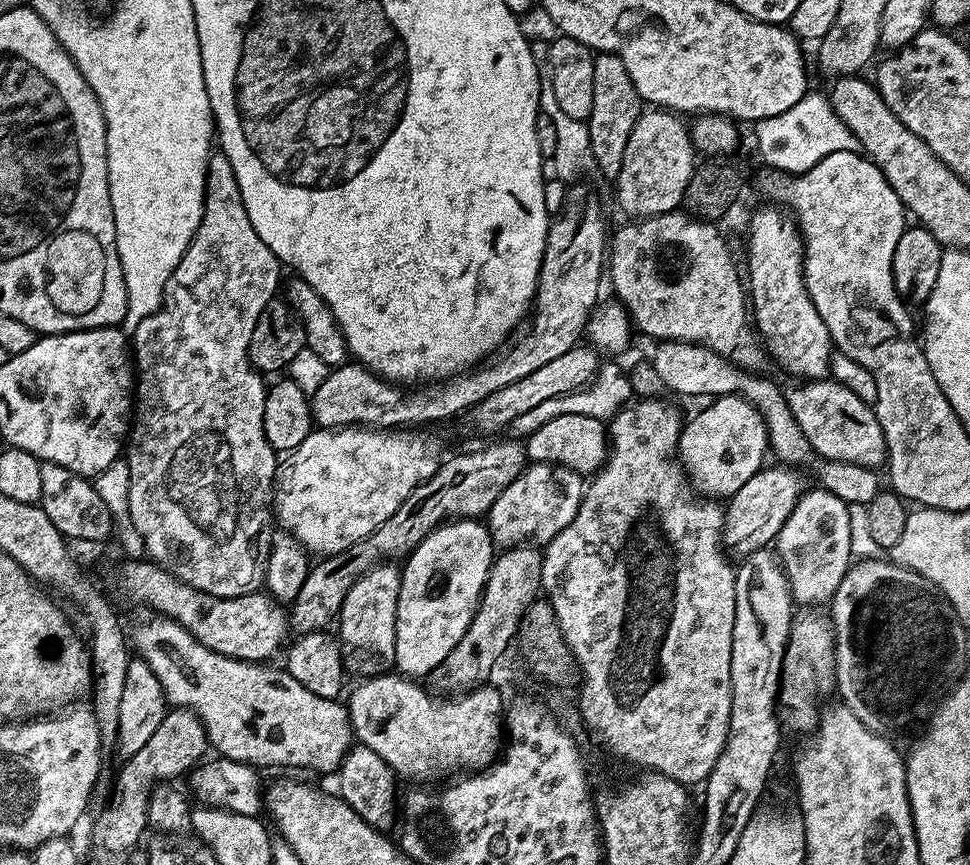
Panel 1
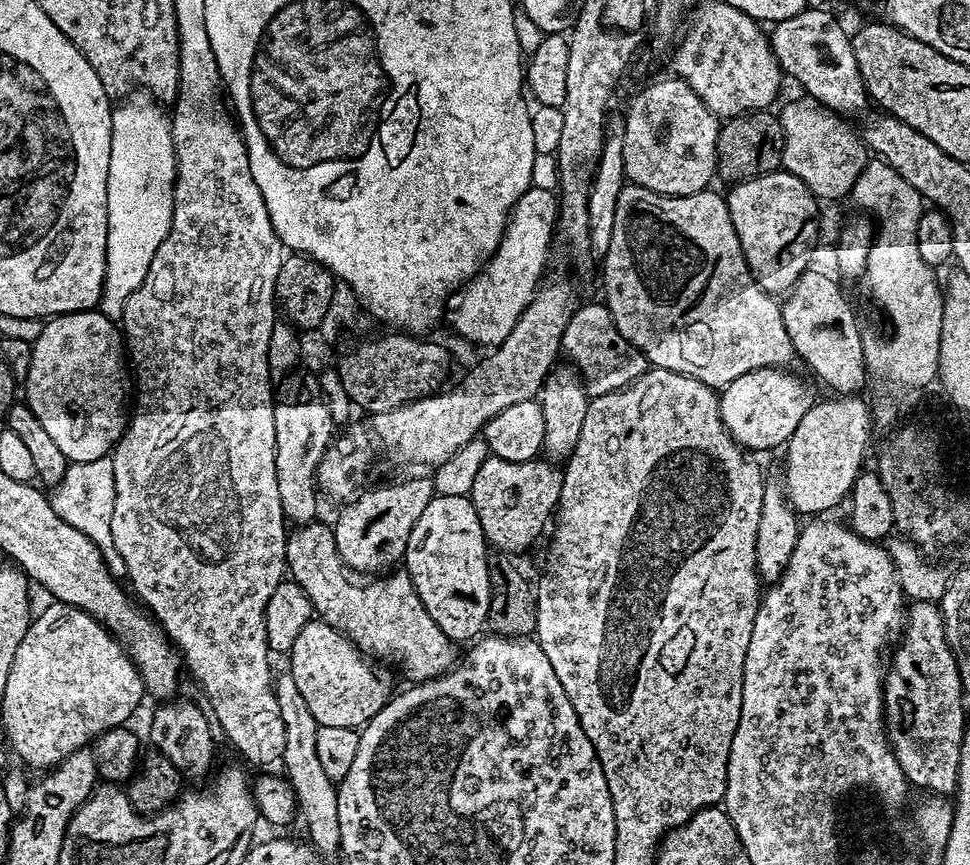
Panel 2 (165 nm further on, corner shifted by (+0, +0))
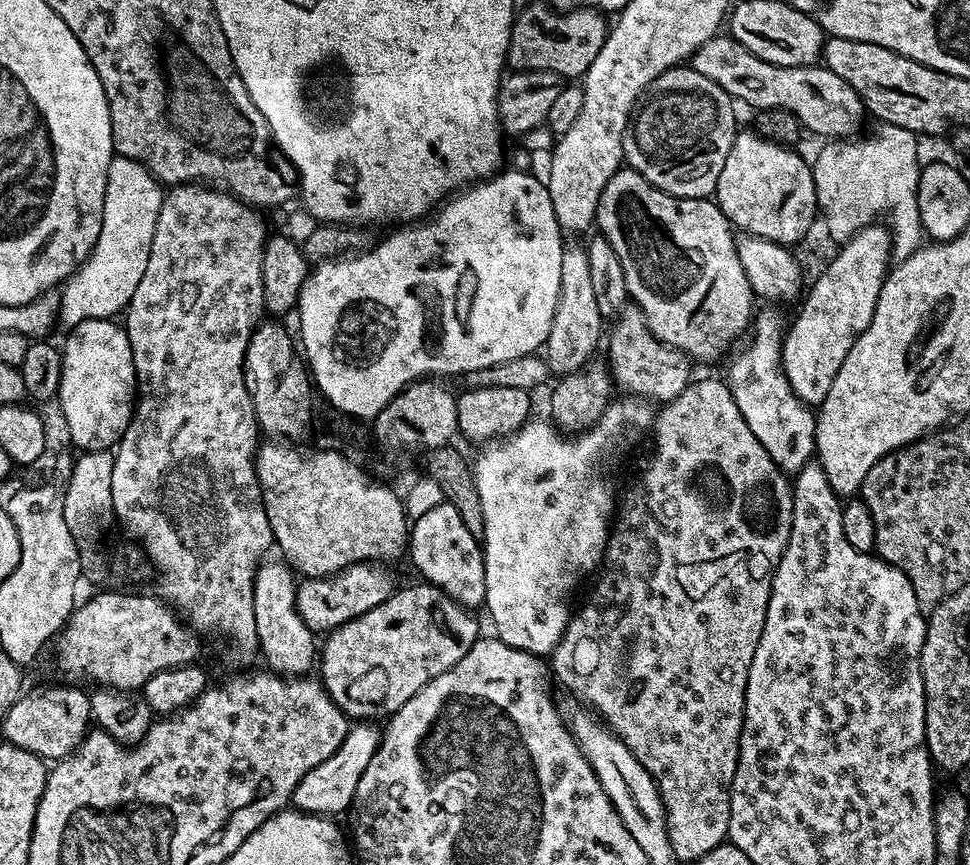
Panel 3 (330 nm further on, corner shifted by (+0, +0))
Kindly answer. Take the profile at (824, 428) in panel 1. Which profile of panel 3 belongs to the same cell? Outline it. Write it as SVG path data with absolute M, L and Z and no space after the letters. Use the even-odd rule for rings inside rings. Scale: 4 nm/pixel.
M622 166L610 178L610 182L606 182L606 186L602 190L598 210L596 211L595 227L598 229L599 235L606 237L610 242L610 246L614 246L614 254L618 254L618 259L622 262L622 274L626 274L626 290L631 303L637 304L642 310L642 314L646 318L646 326L650 326L654 338L658 338L662 343L668 344L672 348L677 348L685 356L699 362L699 360L716 360L720 355L723 357L749 331L754 319L752 287L746 278L746 270L742 270L742 262L738 262L738 254L736 253L737 237L734 235L728 220L722 214L722 210L716 204L715 199L695 200L694 198L671 196L669 192L656 188L646 178L642 178L642 174L638 174L633 168Z

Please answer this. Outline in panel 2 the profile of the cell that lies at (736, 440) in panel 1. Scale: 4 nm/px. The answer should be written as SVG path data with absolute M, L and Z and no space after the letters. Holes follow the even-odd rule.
M759 368L742 374L742 378L734 378L719 397L724 429L741 448L753 448L756 452L787 445L794 430L798 430L798 422L806 418L806 410L814 403L811 386L784 368Z

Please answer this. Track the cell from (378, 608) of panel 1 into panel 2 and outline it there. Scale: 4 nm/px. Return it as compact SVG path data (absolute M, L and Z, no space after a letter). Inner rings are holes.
M431 479L400 480L397 484L368 488L357 500L350 501L341 510L332 528L336 549L345 569L353 573L372 572L368 574L384 574L395 569L404 559L414 522L422 518L422 510L426 510L433 495L434 484Z

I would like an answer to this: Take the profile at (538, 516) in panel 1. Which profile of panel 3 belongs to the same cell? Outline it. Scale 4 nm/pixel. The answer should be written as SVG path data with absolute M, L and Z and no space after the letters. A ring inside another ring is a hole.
M569 243L562 254L562 282L558 306L554 310L554 322L550 322L550 334L542 349L549 373L557 377L569 376L571 372L576 372L589 363L595 357L592 355L595 354L596 347L599 344L601 347L604 324L606 328L606 318L598 310L598 301L594 298L587 251L581 245L579 248L578 245Z

